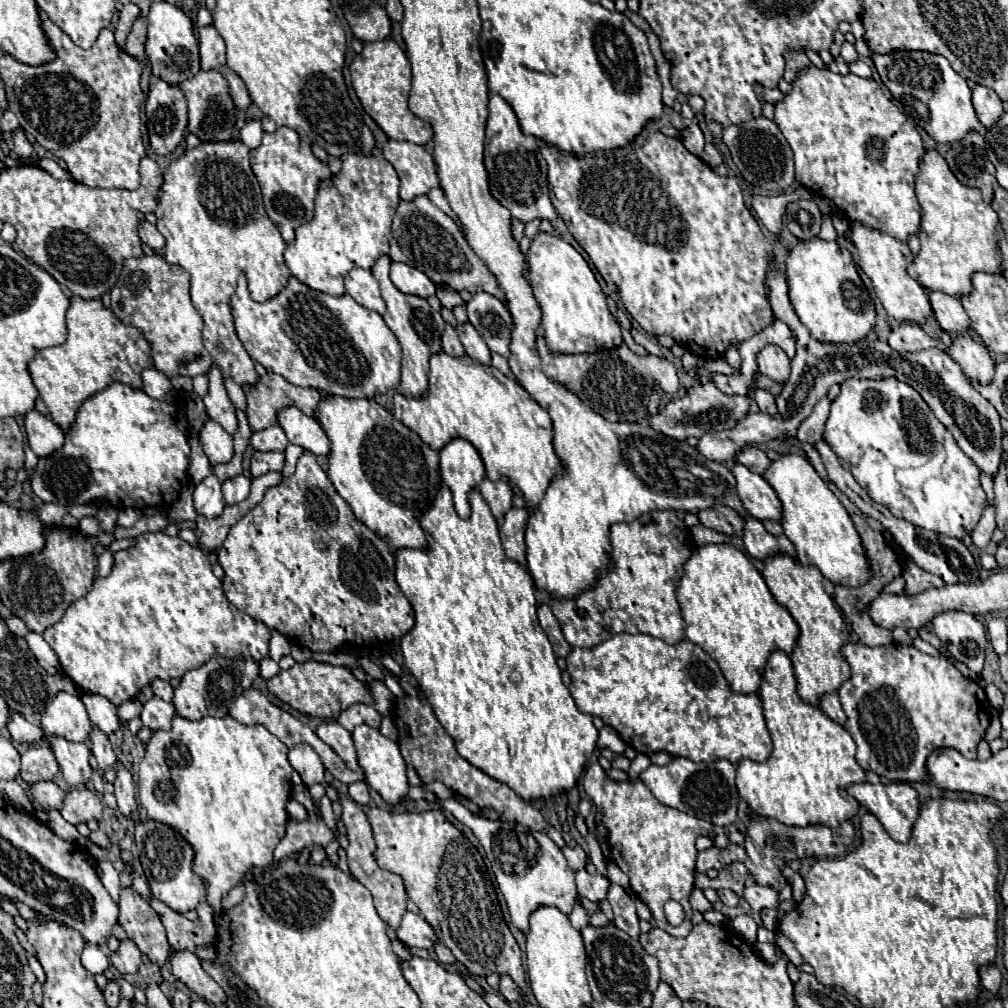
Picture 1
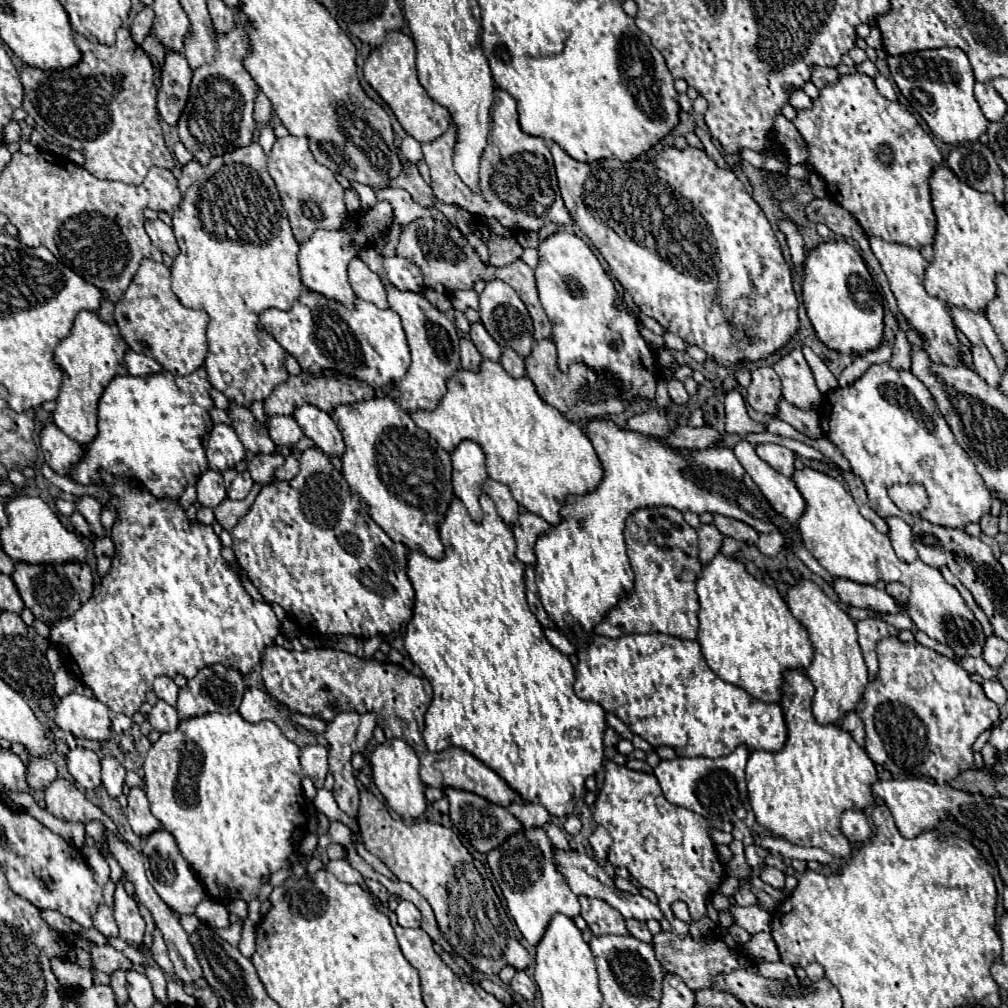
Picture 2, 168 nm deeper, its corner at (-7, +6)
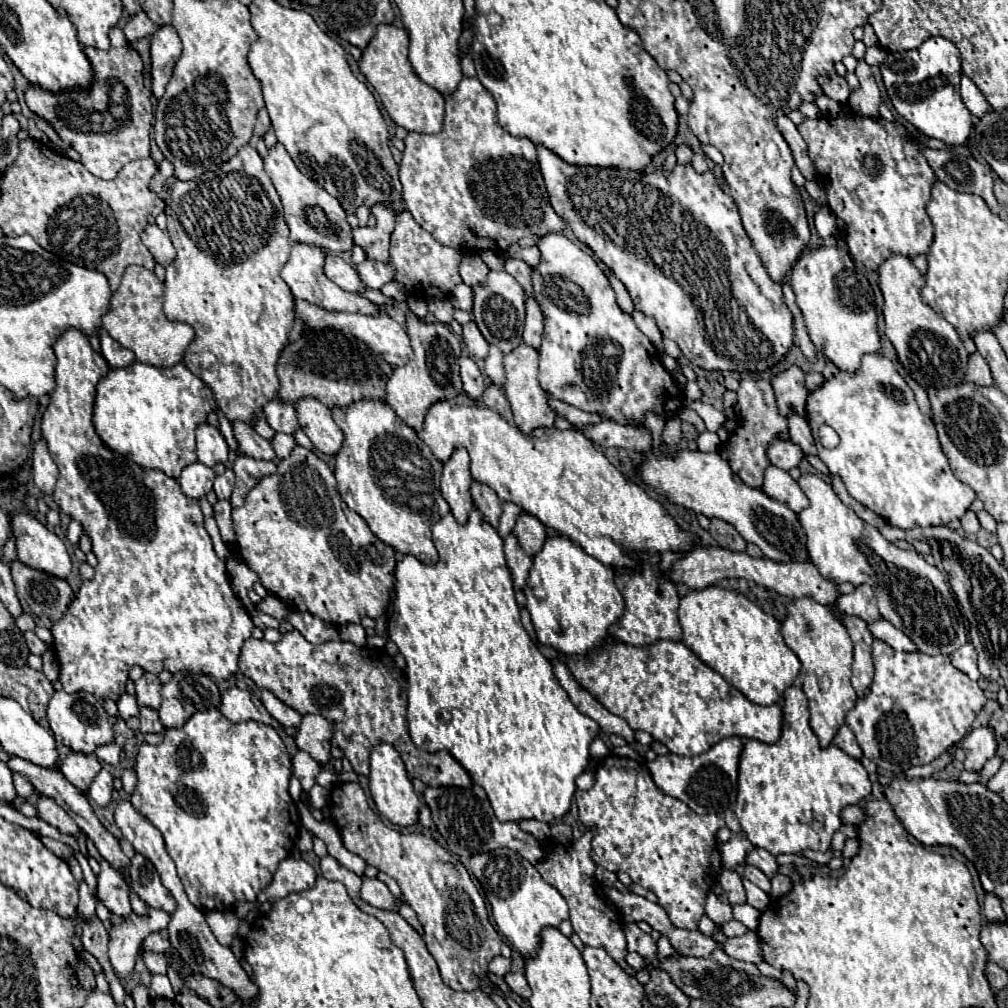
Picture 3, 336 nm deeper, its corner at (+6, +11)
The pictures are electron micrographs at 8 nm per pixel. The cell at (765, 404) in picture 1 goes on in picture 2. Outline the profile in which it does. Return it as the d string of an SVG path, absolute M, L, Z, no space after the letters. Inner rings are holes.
M779 400L777 408L777 418L791 424L795 430L801 434L807 434L809 438L819 438L821 436L821 426L819 426L819 416L813 414L811 410L801 410L789 404L787 400Z

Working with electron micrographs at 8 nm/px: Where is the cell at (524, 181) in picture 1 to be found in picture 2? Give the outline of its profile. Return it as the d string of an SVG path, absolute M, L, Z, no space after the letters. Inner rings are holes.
M495 86L495 102L491 108L489 142L481 158L481 194L473 194L453 170L451 154L455 144L455 126L433 142L423 144L425 162L431 170L433 194L445 204L455 204L471 214L497 218L509 230L541 230L545 222L569 224L571 216L559 194L553 156L543 138L529 136L517 120L517 102L511 94Z

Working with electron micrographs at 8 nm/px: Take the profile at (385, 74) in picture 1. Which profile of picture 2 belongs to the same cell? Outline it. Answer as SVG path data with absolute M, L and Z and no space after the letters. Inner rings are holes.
M387 32L385 42L371 50L369 58L363 64L363 78L371 84L371 88L385 100L385 104L393 110L395 118L403 126L403 130L419 142L433 142L439 138L451 124L451 116L447 108L435 104L425 88L417 80L415 68L415 42L411 36L403 32Z

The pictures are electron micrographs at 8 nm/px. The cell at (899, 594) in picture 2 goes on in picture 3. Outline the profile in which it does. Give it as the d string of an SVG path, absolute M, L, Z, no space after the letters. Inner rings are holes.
M860 585L860 587L854 589L852 593L840 595L840 597L836 599L836 605L838 605L838 609L840 609L844 615L860 617L860 619L864 619L866 623L872 623L872 621L878 621L878 619L880 619L874 591L872 591L868 585Z

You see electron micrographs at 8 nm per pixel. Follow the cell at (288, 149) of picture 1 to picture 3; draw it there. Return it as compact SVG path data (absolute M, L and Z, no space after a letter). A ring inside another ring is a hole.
M278 143L268 151L268 157L264 159L264 171L272 179L282 205L284 205L284 217L290 227L290 239L294 243L310 243L322 249L328 249L332 253L348 253L354 247L352 241L352 227L348 227L346 213L340 207L338 199L328 195L320 185L316 185L312 179L300 173L300 169L290 159L288 151Z

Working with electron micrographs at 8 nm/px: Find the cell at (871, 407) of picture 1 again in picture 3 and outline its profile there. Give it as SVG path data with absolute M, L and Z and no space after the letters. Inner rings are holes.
M864 355L862 365L854 375L840 371L834 377L826 379L816 391L808 395L806 411L806 419L816 439L818 457L828 465L832 475L838 475L844 481L848 493L856 501L878 513L884 521L888 521L888 525L900 529L946 525L952 519L960 519L974 501L974 489L960 483L952 475L948 459L938 443L932 419L918 409L912 389L896 371L894 363L884 355ZM820 425L830 425L838 433L840 443L834 449L822 447L818 439Z

